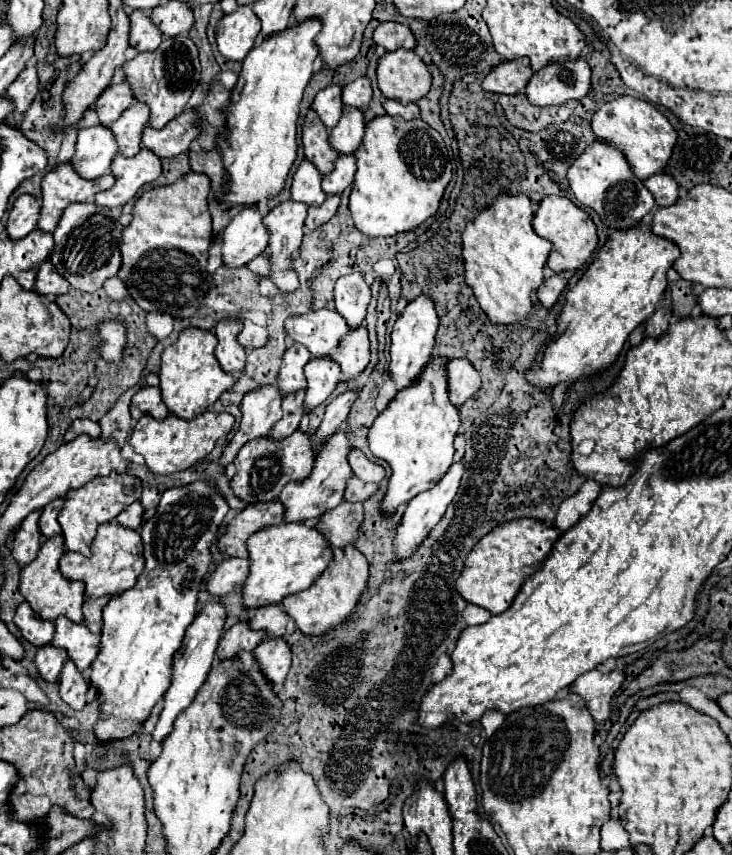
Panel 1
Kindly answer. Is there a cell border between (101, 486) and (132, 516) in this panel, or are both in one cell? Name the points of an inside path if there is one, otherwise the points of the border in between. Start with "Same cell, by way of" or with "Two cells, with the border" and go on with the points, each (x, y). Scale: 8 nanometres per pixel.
Two cells, with the border (91, 552), (90, 545), (97, 535), (98, 527), (102, 523), (116, 520), (116, 517), (126, 507), (129, 507), (134, 501), (140, 500)

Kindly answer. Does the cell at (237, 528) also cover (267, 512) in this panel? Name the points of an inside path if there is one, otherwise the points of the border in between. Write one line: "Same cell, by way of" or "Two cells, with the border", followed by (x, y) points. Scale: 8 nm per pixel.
Same cell, by way of (262, 522)

